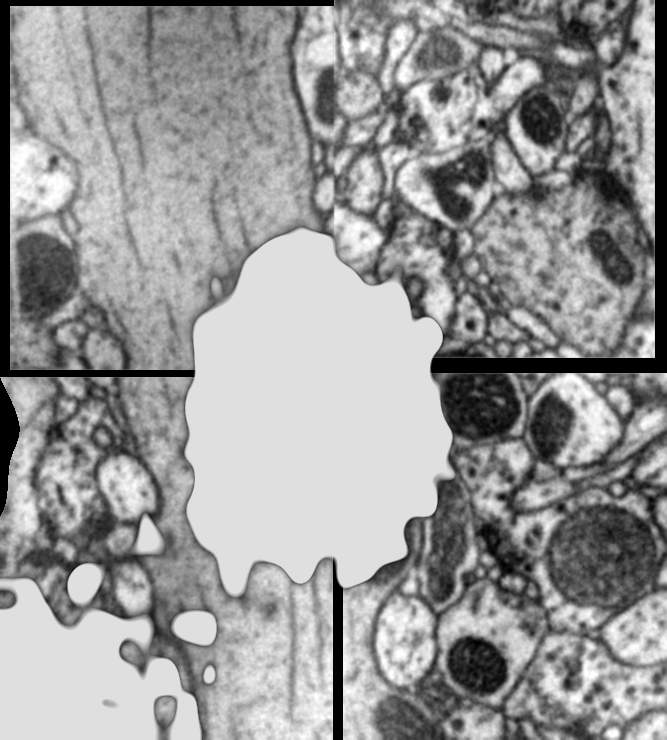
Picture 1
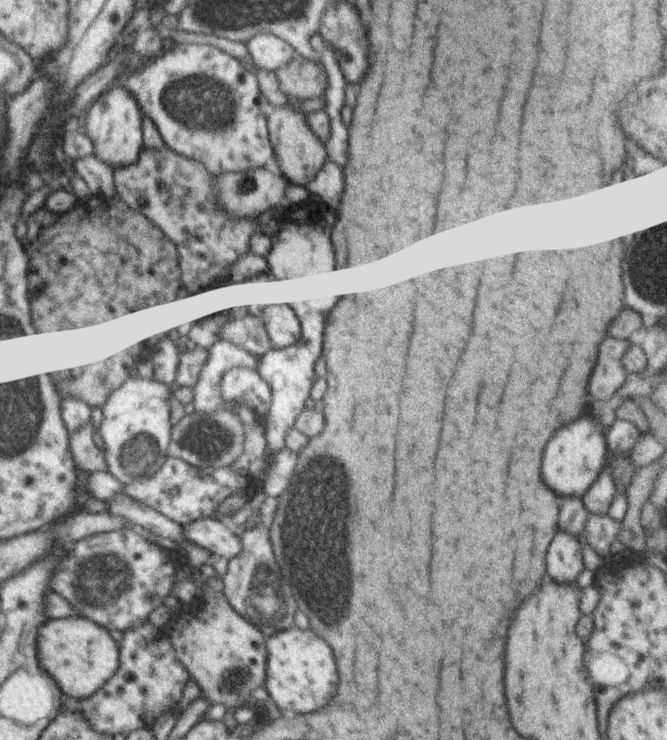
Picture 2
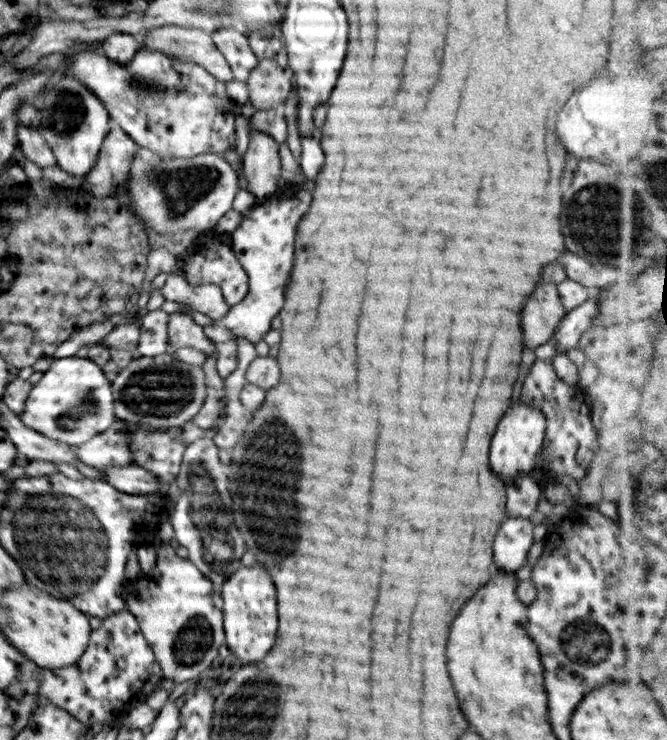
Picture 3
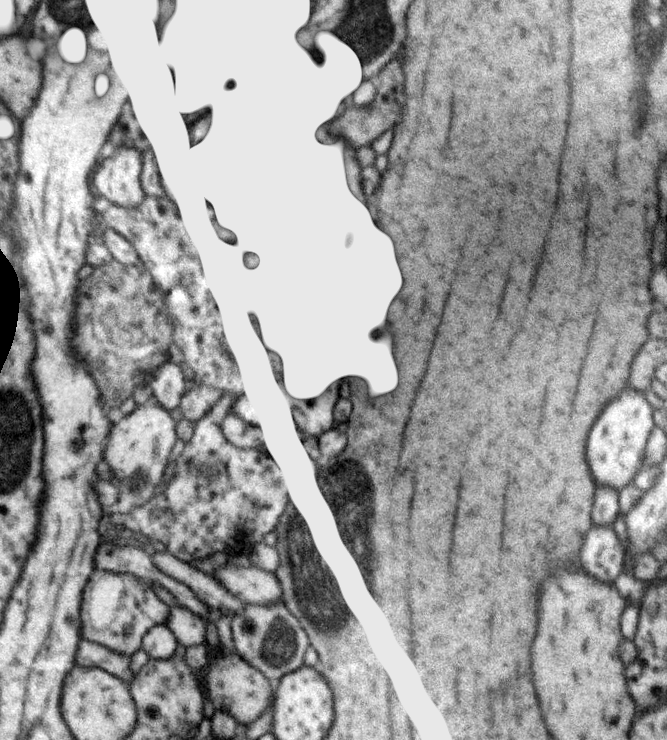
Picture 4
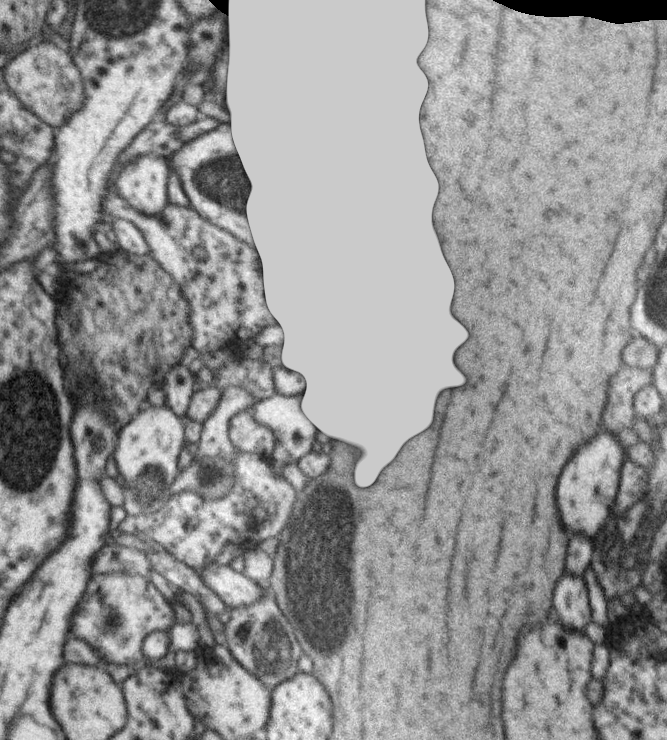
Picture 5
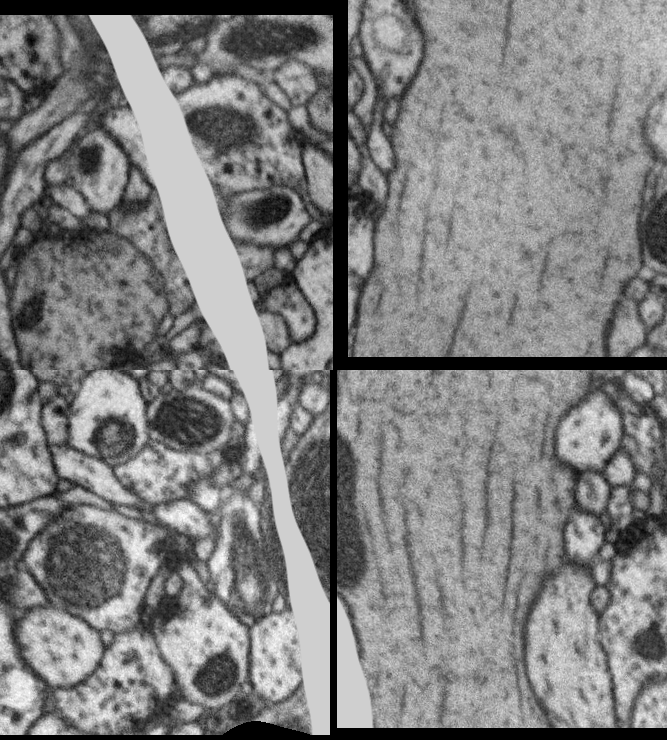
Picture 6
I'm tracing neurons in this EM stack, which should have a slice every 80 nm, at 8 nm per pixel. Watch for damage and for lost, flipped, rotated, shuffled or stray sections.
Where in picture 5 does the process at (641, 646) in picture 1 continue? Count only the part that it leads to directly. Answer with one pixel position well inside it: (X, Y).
(91, 707)

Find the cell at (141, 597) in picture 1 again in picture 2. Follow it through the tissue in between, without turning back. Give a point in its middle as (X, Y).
(564, 561)

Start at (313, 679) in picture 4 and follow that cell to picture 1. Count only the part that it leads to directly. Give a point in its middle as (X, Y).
(404, 643)

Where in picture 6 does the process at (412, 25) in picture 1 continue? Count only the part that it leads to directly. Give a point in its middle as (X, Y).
(300, 83)

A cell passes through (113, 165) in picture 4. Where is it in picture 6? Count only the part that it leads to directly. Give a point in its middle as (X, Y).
(100, 171)

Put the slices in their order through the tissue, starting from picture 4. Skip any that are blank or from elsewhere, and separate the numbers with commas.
4, 5, 2, 6, 3, 1

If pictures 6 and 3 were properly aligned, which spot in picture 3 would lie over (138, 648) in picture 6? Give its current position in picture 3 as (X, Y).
(124, 623)

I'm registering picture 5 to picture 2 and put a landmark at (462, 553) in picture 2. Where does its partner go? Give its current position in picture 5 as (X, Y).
(469, 590)

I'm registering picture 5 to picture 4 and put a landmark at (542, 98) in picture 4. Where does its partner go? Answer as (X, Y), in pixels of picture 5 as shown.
(560, 120)

